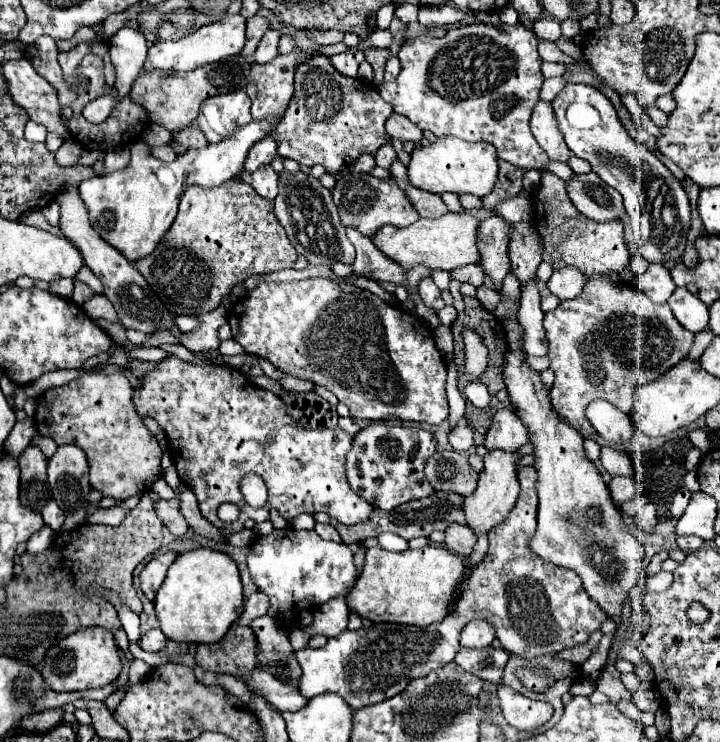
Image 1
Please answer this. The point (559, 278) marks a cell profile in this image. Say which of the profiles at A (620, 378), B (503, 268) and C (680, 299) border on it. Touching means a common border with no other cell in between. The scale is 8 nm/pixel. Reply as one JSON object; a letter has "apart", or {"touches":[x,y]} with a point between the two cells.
{"A":{"touches":[581,292]},"B":"apart","C":"apart"}

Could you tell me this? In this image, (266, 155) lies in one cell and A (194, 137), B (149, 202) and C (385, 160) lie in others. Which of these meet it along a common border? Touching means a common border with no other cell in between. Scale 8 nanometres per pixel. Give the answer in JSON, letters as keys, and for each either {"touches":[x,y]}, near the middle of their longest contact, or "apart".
{"A":"apart","B":{"touches":[251,148]},"C":"apart"}

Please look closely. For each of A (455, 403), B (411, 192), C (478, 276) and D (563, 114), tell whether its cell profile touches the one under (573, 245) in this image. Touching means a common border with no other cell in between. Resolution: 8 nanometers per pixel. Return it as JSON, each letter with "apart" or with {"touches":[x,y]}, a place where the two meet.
{"A":"apart","B":"apart","C":"apart","D":{"touches":[625,233]}}

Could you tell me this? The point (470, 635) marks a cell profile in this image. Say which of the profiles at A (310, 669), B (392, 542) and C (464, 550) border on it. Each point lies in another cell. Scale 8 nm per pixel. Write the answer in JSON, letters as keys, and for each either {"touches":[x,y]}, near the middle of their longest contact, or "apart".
{"A":{"touches":[475,618]},"B":"apart","C":"apart"}

